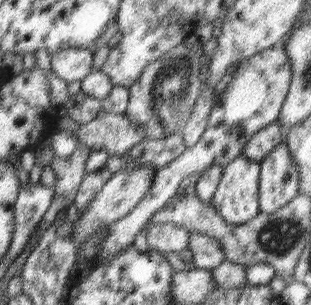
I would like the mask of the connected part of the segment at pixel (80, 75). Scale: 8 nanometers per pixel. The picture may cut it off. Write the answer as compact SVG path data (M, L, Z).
M95 47L69 48L52 54L51 70L64 81L80 81L91 72Z

